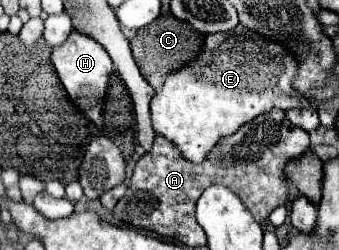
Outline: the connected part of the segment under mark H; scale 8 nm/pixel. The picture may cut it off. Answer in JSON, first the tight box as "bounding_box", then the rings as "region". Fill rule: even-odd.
{"bounding_box":[51,29,113,121],"region":[[[77,29],[71,31],[69,39],[55,47],[51,53],[51,61],[57,69],[57,75],[61,79],[61,83],[65,85],[69,97],[73,99],[73,103],[85,113],[87,119],[91,121],[99,121],[101,119],[101,107],[103,107],[103,97],[109,85],[109,75],[113,71],[113,61],[107,55],[107,51],[93,41],[91,37],[79,33]]]}

